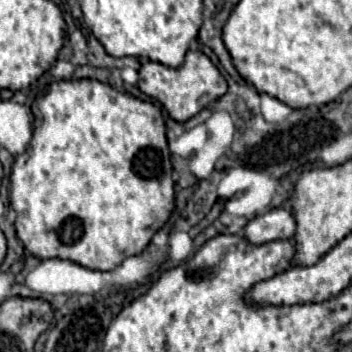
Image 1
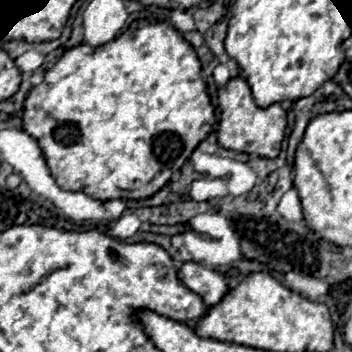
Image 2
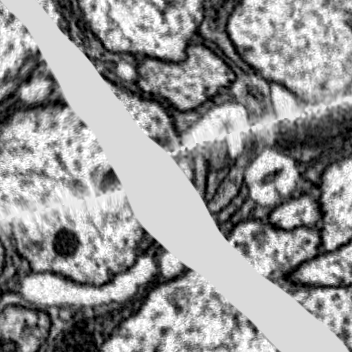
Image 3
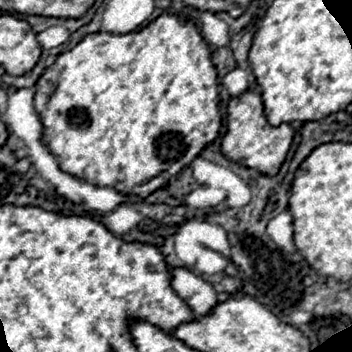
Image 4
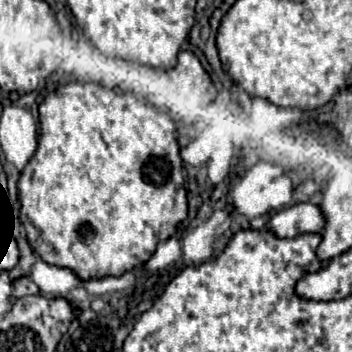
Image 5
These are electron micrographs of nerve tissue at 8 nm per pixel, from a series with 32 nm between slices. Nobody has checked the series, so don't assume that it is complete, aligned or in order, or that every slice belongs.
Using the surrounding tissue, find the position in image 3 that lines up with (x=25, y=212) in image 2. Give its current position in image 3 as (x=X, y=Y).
(x=95, y=328)

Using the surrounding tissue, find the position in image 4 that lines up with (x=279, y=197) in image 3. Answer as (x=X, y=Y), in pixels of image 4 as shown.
(x=192, y=264)

